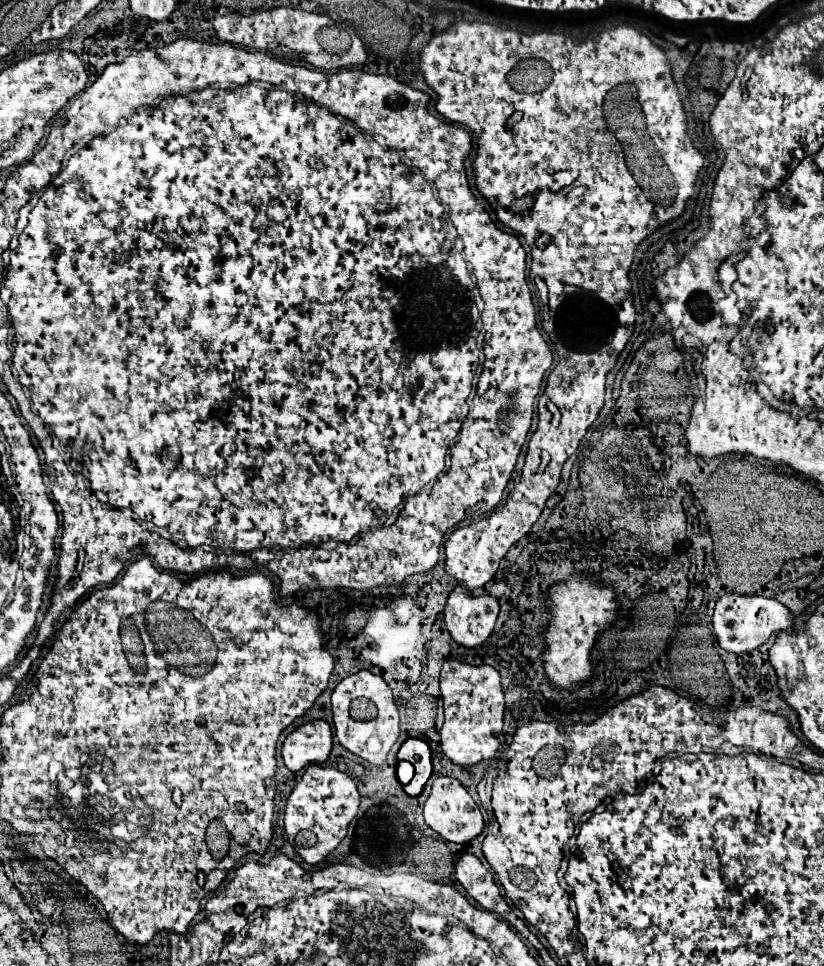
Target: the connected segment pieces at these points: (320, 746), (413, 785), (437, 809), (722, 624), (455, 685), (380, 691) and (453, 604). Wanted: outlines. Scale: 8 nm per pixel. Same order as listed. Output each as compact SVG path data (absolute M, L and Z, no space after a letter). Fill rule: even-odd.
M314 719L304 725L300 725L296 731L292 731L284 745L282 745L282 759L290 771L300 771L302 767L308 767L310 763L322 763L328 759L332 749L332 731L330 725L324 719Z
M418 737L408 739L398 751L398 759L410 761L414 765L414 769L416 769L414 779L408 785L404 785L404 791L408 795L420 795L422 787L426 785L426 781L428 781L428 777L432 773L432 761L430 761L428 743L424 739L418 739Z
M438 777L434 781L430 797L424 803L424 821L440 837L444 837L446 841L454 841L454 843L468 843L476 835L480 835L484 827L484 819L482 819L482 813L476 801L466 791L466 787L462 787L462 783L454 777Z
M728 593L716 601L712 623L714 623L714 635L720 643L720 647L726 651L732 651L736 655L742 655L742 653L750 653L750 651L758 649L772 635L778 635L780 631L794 629L794 615L778 599L762 597L762 595Z
M448 659L440 673L440 697L444 703L444 725L440 729L442 753L456 765L476 765L494 759L504 743L504 691L500 673L490 665L468 665Z
M360 669L358 673L344 677L332 693L332 713L334 713L336 737L350 753L374 765L382 765L386 761L388 751L398 739L400 715L398 715L388 683L380 675L374 675L368 669ZM352 701L354 701L356 720L350 715Z
M460 585L448 595L444 607L444 623L450 635L464 647L482 645L498 617L498 601L490 595L468 595Z

